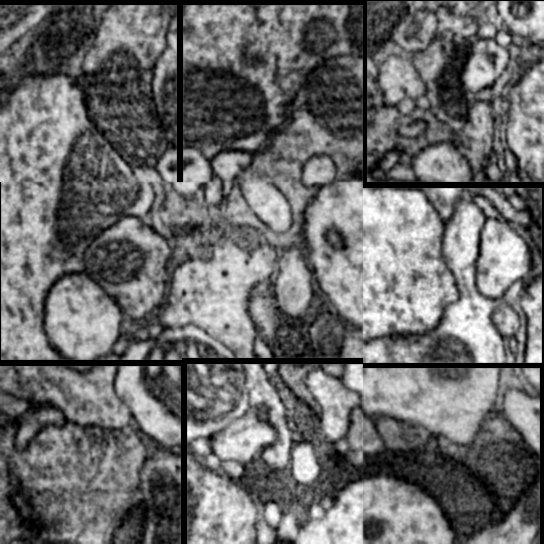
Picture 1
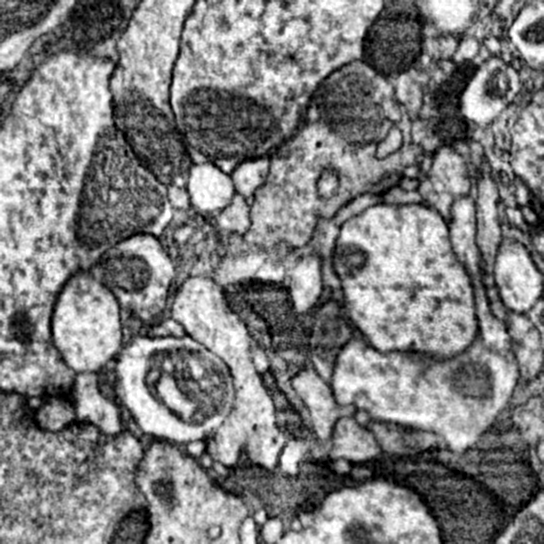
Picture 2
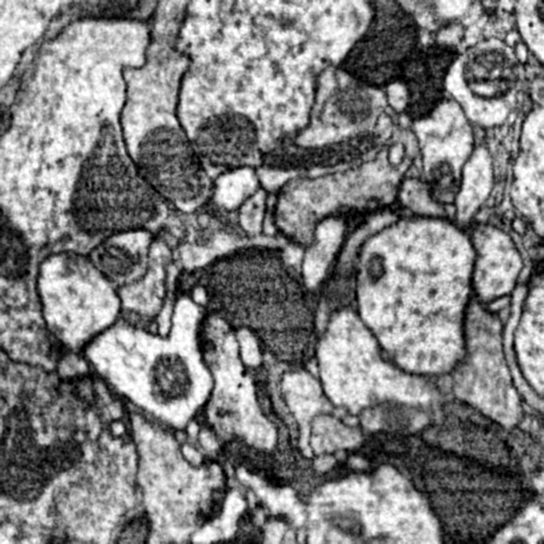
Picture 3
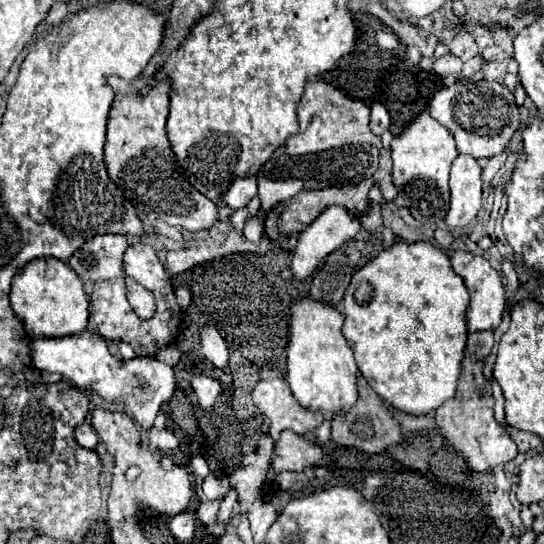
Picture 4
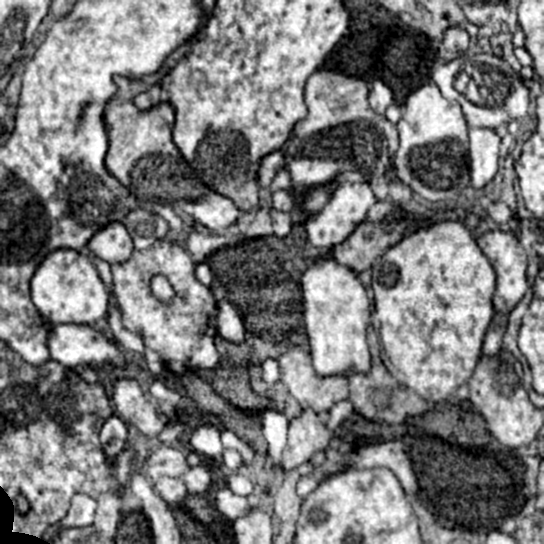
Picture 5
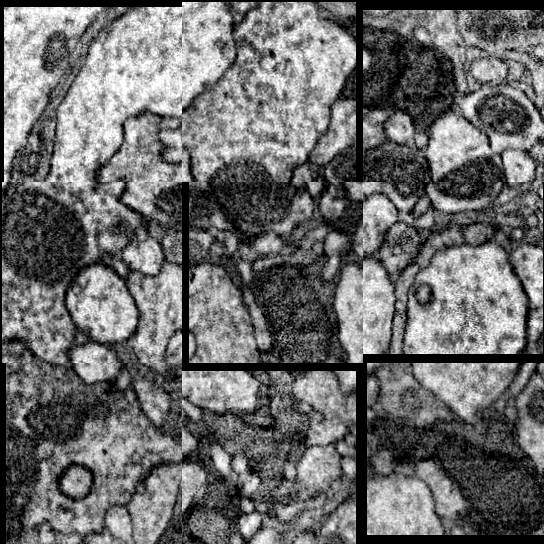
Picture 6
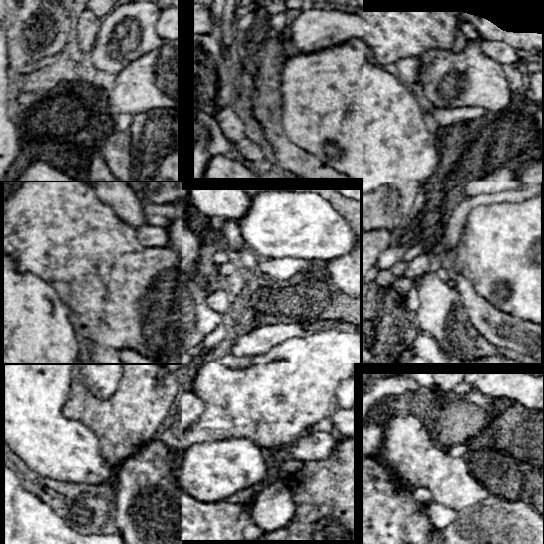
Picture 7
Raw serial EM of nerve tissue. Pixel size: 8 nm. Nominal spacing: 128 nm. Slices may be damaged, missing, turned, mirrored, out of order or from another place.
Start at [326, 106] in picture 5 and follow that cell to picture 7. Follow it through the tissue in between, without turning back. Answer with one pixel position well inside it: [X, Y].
[110, 187]

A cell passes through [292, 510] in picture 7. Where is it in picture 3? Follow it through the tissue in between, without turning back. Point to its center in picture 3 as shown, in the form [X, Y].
[129, 357]

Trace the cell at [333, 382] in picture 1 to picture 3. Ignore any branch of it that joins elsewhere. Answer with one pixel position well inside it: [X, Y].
[304, 397]

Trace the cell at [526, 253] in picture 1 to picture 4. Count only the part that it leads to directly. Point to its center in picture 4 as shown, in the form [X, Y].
[488, 294]

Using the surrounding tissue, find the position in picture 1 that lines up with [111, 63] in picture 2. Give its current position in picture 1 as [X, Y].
[91, 63]

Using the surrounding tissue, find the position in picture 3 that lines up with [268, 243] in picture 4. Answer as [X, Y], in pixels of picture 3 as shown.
[285, 227]

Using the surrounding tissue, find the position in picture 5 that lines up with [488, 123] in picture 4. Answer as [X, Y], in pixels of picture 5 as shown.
[498, 95]

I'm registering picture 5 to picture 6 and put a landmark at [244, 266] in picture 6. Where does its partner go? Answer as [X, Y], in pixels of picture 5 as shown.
[206, 244]

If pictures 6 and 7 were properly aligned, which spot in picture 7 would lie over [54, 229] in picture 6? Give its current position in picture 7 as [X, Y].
[155, 505]

